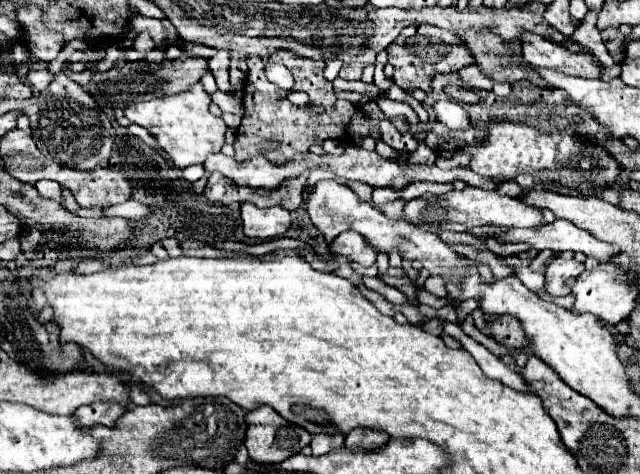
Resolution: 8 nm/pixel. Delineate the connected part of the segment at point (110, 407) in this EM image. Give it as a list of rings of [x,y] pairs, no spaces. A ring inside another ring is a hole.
[[[92,403],[76,409],[76,419],[80,427],[92,427],[92,425],[106,425],[112,427],[114,421],[124,413],[126,409],[116,403]]]

